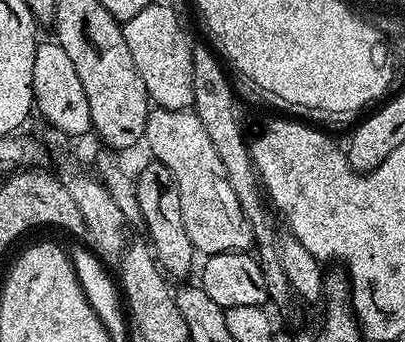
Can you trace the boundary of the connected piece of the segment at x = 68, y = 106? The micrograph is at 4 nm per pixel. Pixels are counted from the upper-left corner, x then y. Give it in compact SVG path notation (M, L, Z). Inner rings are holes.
M40 40L35 46L31 84L34 108L51 124L50 128L54 132L61 133L68 139L83 137L92 132L89 99L85 99L85 87L81 87L77 67L73 67L73 59L69 59L65 47L61 47L58 40L50 40Z

